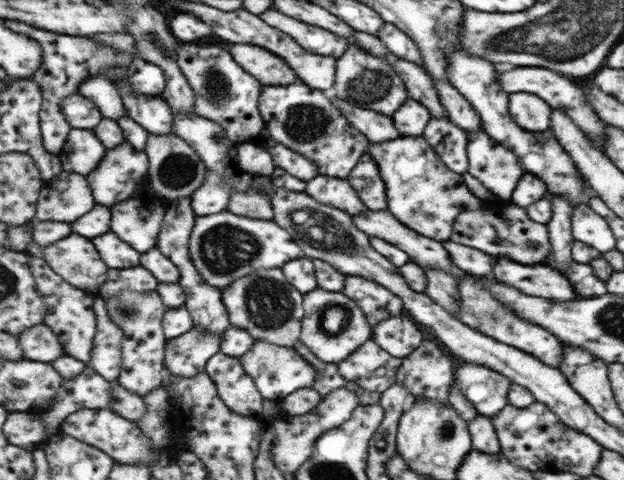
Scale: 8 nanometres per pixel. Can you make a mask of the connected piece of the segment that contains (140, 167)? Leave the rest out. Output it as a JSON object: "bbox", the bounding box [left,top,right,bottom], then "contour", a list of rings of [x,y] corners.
{"bbox":[86,142,150,208],"contour":[[[127,142],[117,145],[115,149],[106,149],[105,154],[99,165],[86,176],[86,181],[89,182],[96,203],[110,208],[115,202],[126,200],[138,190],[140,183],[148,174],[150,164],[144,151],[131,147]]]}

